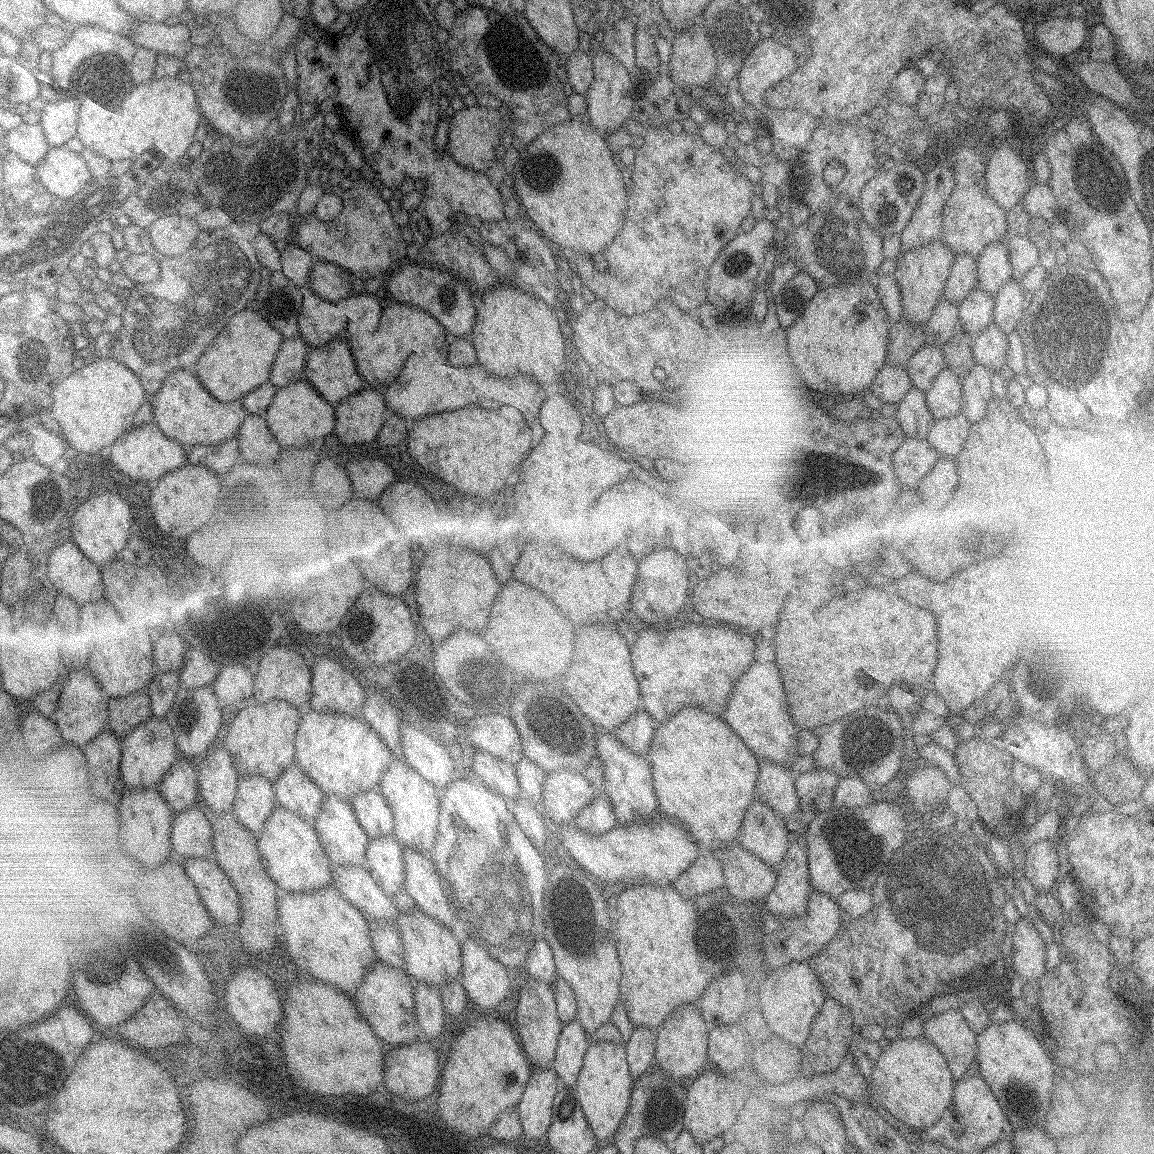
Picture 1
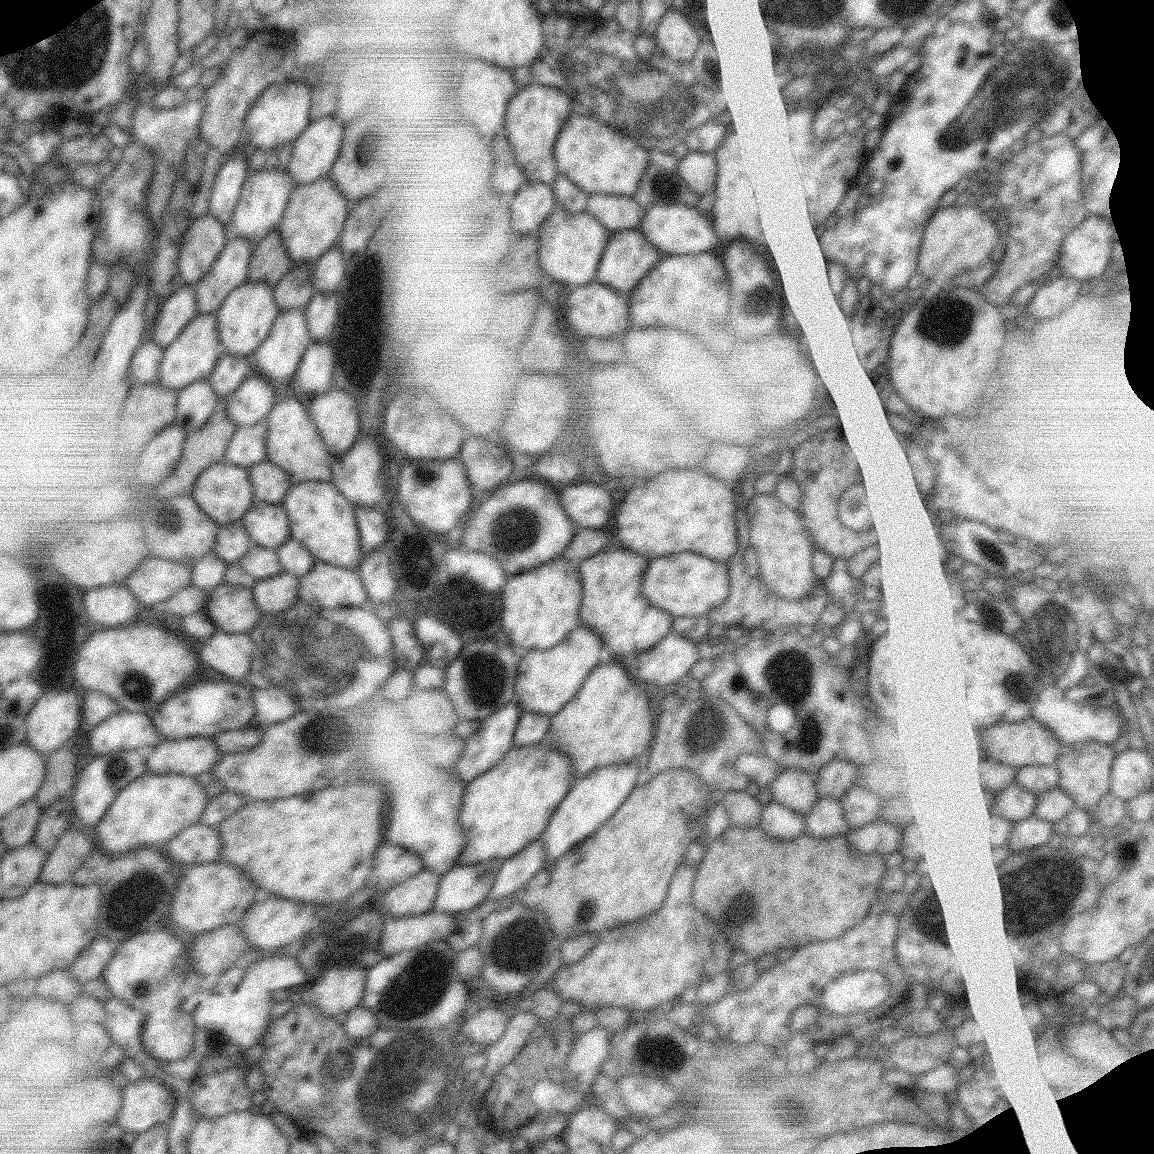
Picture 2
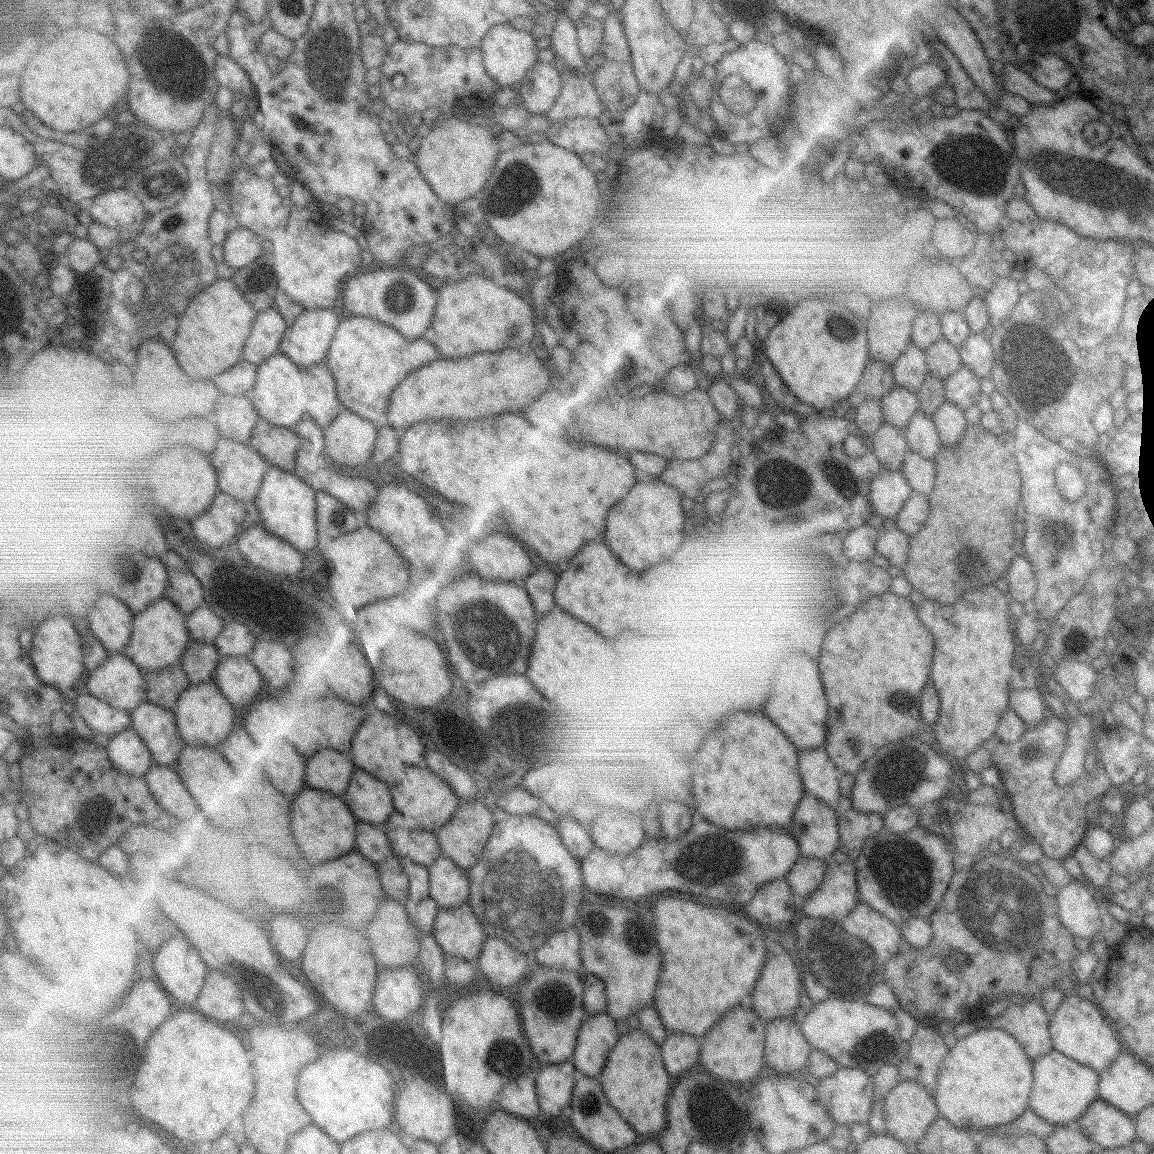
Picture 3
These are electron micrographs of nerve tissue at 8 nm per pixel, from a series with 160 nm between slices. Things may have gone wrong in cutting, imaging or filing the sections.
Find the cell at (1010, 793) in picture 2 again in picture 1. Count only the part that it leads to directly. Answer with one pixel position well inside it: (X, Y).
(976, 311)

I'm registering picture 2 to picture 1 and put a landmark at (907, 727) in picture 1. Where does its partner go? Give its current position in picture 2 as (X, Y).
(540, 978)

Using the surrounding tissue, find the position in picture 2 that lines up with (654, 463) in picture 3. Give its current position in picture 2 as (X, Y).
(754, 569)

